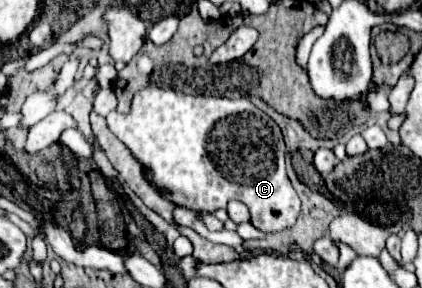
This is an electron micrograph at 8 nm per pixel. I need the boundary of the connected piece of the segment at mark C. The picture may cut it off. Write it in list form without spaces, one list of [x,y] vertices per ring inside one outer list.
[[[151,85],[136,93],[128,115],[112,111],[106,121],[110,131],[130,147],[132,155],[140,159],[140,163],[146,165],[144,169],[152,171],[154,187],[176,205],[198,213],[214,213],[216,209],[226,207],[230,199],[238,199],[248,205],[252,225],[264,233],[284,231],[296,223],[300,199],[286,175],[284,139],[280,127],[248,99],[204,97]]]

